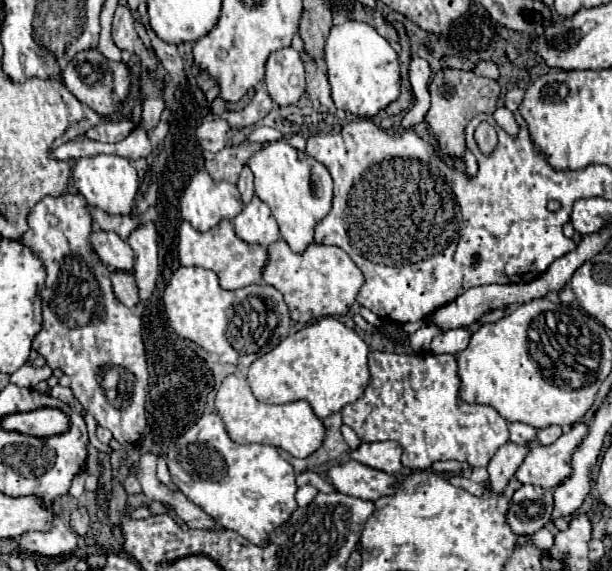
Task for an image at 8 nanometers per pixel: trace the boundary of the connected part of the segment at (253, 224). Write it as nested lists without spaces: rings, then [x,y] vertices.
[[[254,197],[248,205],[244,205],[242,213],[234,219],[234,231],[246,243],[258,243],[264,247],[280,239],[278,225],[270,213],[270,207],[258,197]]]

